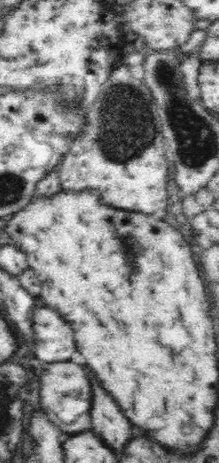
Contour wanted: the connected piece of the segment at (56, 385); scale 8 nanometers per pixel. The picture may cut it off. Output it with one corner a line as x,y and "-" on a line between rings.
54,362
50,364
44,372
42,372
42,378
40,378
40,404
41,408
47,415
47,417
66,435
82,432
84,430
91,430
91,414
84,412
84,414
74,414
74,418
70,422
66,422
68,418
64,414
60,414
62,410
62,400
66,396
76,396
84,402
90,402
92,400
92,393
90,388
90,379
88,378
88,372
74,364
74,362

